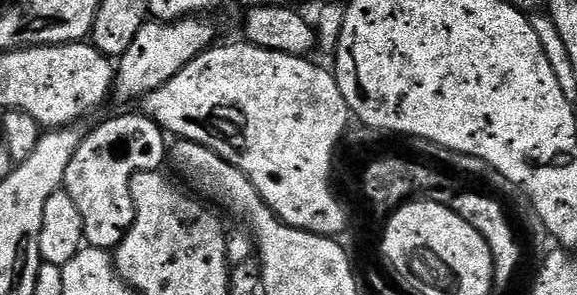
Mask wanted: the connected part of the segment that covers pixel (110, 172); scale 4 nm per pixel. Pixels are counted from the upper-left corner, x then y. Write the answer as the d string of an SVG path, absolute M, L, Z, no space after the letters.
M142 112L111 118L84 137L77 156L69 163L69 172L65 172L62 189L73 196L73 204L81 212L87 246L114 251L131 231L135 219L131 181L140 170L159 170L162 162L168 161L166 140L163 127Z

